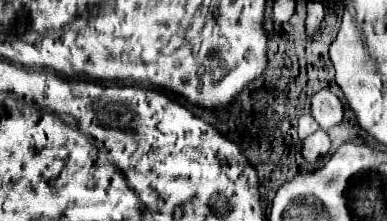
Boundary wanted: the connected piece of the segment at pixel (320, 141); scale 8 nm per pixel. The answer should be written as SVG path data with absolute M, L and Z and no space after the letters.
M320 128L302 142L302 154L308 162L316 162L330 152L330 146L332 146L332 142L330 142L328 132Z

